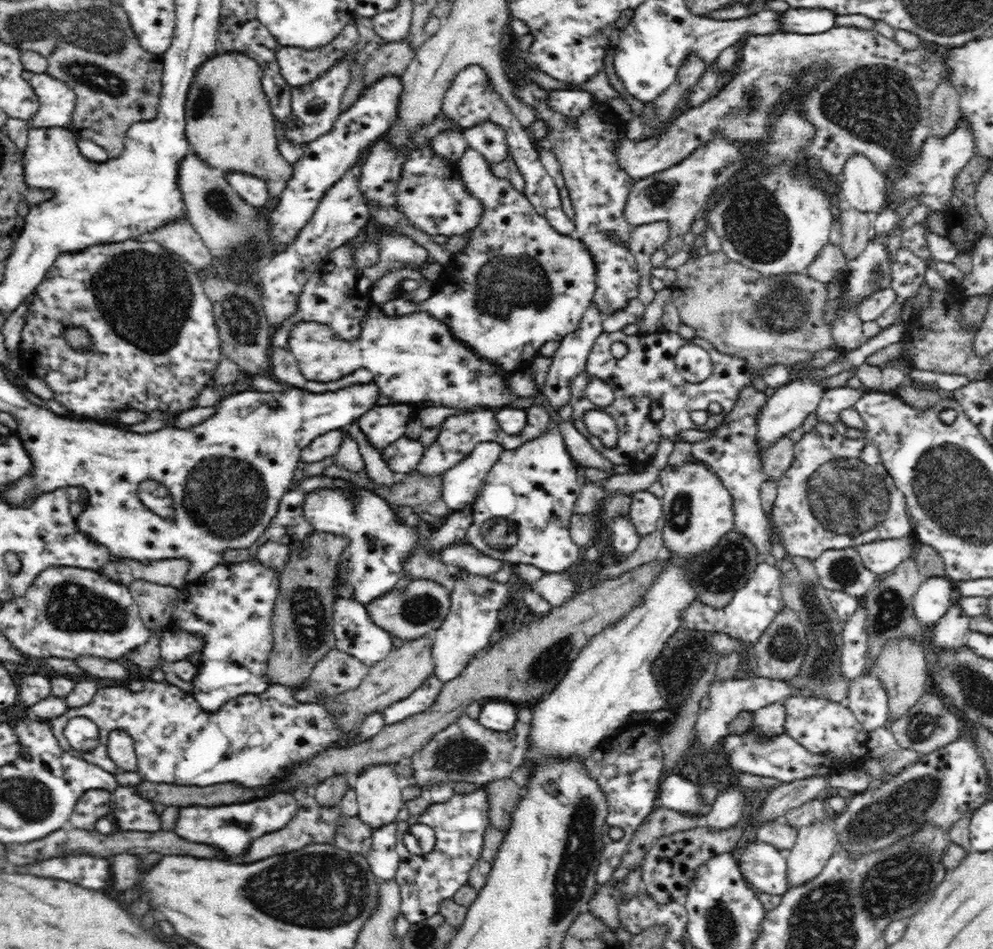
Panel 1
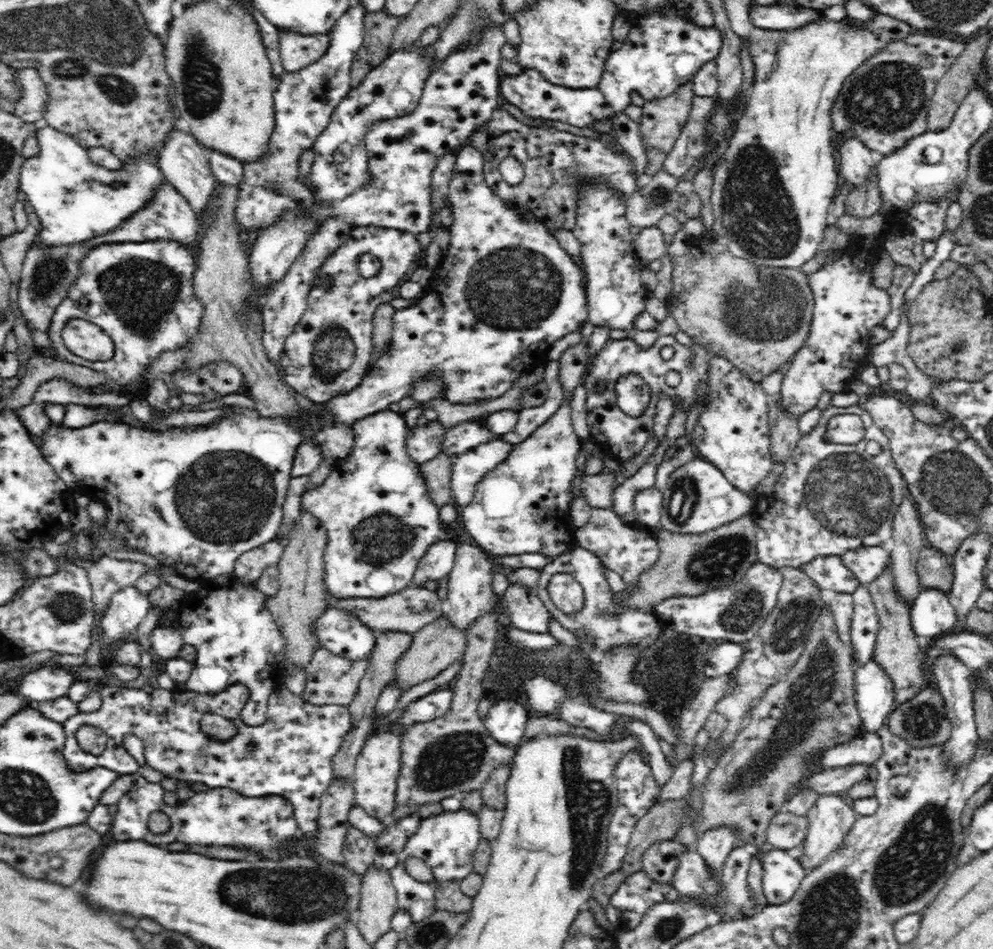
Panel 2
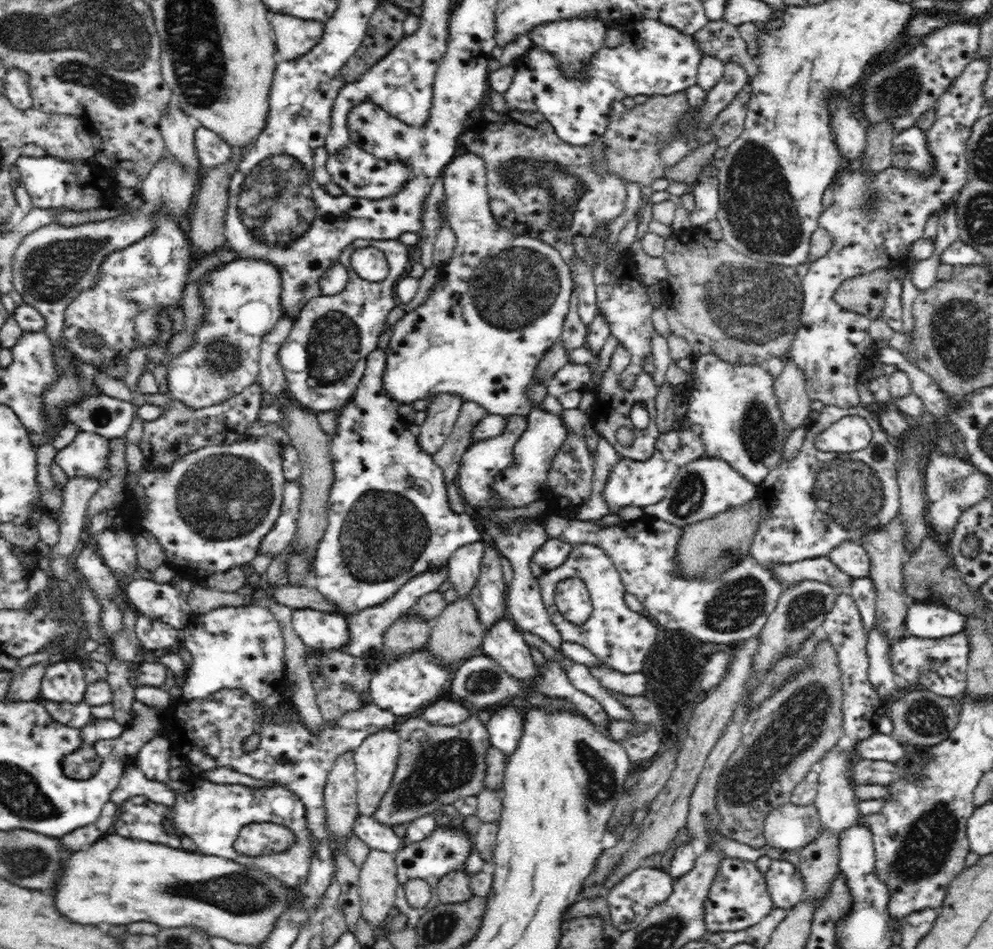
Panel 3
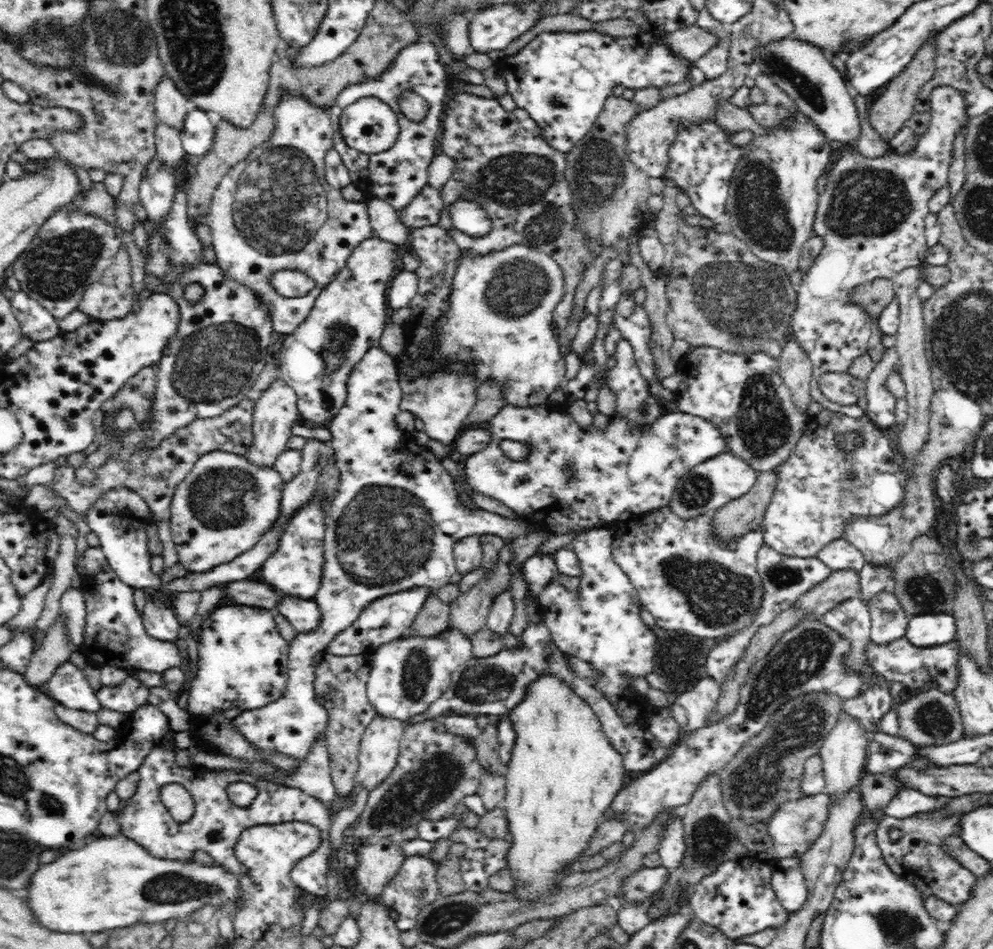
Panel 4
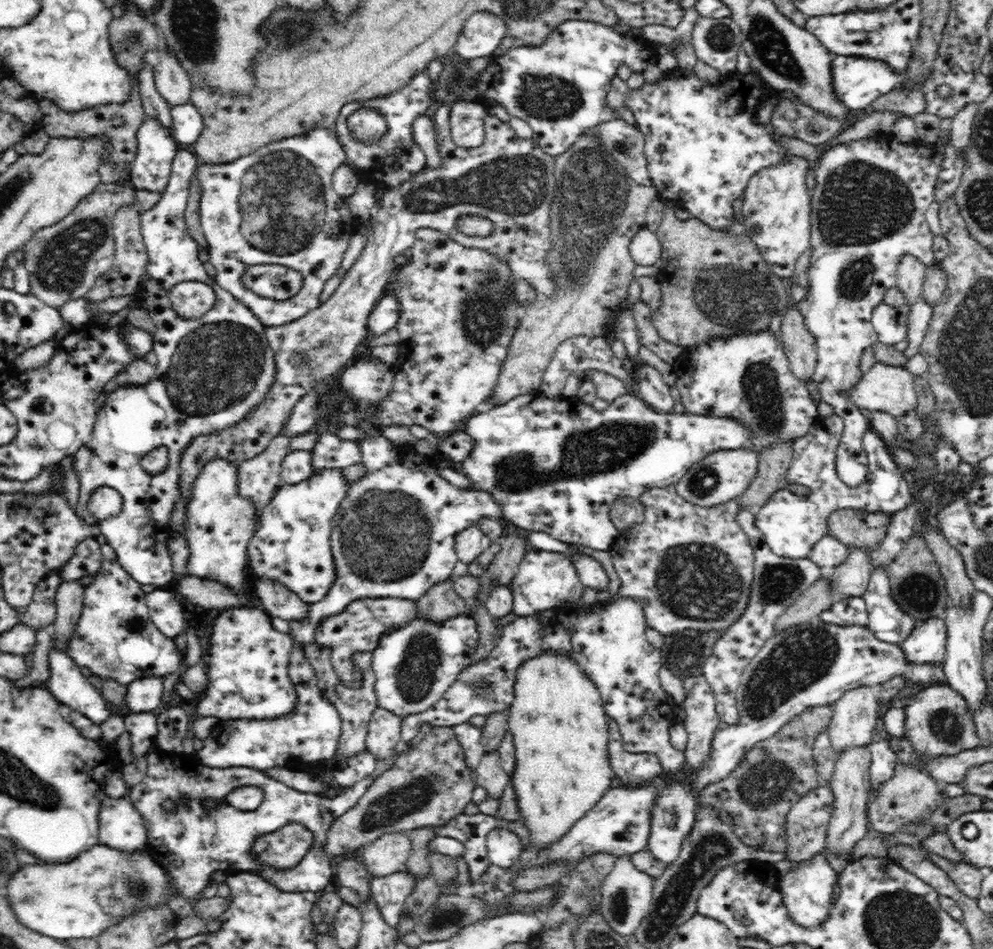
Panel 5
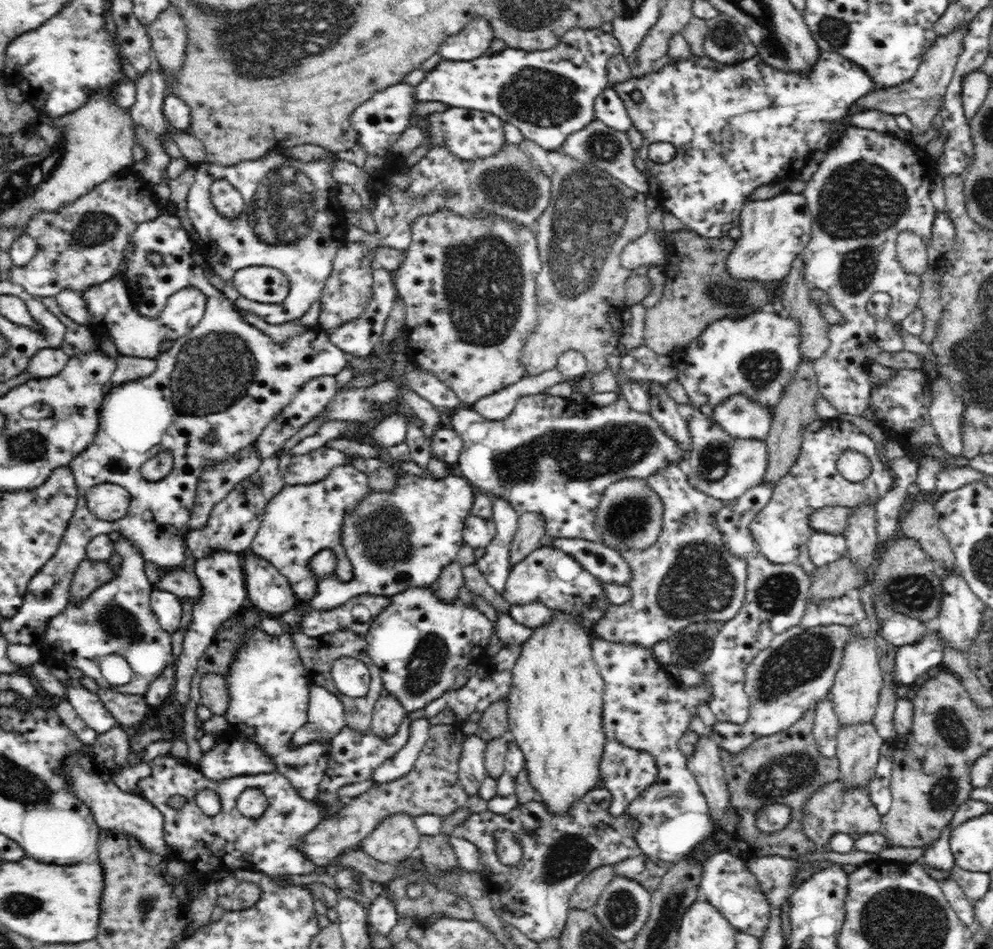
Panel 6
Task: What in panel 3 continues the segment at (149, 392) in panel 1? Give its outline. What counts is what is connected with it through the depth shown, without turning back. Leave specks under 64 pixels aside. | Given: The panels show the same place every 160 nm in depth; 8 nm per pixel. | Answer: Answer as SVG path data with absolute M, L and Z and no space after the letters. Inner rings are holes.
M160 210L155 229L129 247L108 254L100 262L94 286L80 293L67 307L63 328L67 348L99 367L111 358L124 358L135 349L152 346L160 338L161 311L180 304L184 298L189 273L196 264L190 246L185 229ZM85 333L96 333L106 348L97 352L83 346Z

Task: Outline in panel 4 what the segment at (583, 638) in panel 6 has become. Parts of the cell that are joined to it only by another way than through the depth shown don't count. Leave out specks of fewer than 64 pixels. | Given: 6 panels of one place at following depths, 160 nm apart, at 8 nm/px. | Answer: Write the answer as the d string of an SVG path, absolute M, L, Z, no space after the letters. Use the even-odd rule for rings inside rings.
M544 674L536 678L535 681L532 681L528 686L524 700L520 701L515 707L512 707L512 710L508 712L506 717L516 731L516 742L511 753L511 760L507 765L507 773L504 776L506 795L502 807L504 807L504 811L507 815L507 826L509 829L508 839L512 841L512 846L510 846L508 852L506 852L505 868L510 871L510 877L512 877L514 883L516 883L515 890L510 894L513 894L519 902L532 904L533 902L542 900L542 898L546 898L546 896L550 896L550 894L554 892L554 888L560 886L559 882L561 878L574 872L575 869L572 868L572 866L574 866L576 862L580 864L584 851L588 848L592 838L594 838L596 830L600 828L601 822L611 813L610 808L612 802L614 802L614 798L625 788L624 776L626 776L626 767L624 767L622 755L613 747L613 744L608 740L608 737L602 730L599 718L596 717L596 713L592 711L592 707L588 705L588 702L584 701L584 698L580 698L566 682L560 681L560 678L552 677L552 674Z

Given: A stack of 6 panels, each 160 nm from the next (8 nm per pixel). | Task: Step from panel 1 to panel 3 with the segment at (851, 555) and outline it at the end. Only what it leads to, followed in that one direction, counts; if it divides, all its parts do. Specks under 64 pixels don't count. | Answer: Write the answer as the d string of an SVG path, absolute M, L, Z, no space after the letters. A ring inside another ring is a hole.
M824 556L794 562L794 564L774 565L768 569L783 588L791 586L794 582L812 580L828 583L845 592L850 590L853 581L848 574L830 561L830 558Z

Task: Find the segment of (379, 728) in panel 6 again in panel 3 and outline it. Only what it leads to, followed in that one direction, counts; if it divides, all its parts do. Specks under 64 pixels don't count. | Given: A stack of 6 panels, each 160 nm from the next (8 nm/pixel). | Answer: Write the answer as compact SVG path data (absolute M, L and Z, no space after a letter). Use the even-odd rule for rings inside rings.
M386 728L379 730L376 734L368 735L360 746L353 751L353 760L355 761L355 778L357 781L357 802L359 806L359 814L365 816L373 816L379 807L382 798L386 792L390 790L394 773L397 770L399 758L400 737L395 728Z

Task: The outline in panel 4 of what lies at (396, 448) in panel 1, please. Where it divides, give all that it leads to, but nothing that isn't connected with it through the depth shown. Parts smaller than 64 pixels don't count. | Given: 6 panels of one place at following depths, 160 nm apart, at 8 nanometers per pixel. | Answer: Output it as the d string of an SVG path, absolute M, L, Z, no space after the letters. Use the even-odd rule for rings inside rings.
M436 369L425 377L406 379L400 375L398 380L403 392L400 411L407 410L416 414L424 423L424 431L432 440L446 446L453 444L464 429L464 420L475 406L476 388L480 384L474 373L454 375L448 369Z

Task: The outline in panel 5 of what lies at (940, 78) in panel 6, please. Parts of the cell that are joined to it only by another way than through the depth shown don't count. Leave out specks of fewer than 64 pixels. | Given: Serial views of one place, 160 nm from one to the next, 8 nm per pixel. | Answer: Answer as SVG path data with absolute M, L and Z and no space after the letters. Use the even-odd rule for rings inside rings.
M922 85L917 89L897 86L888 94L879 96L872 102L872 110L895 110L903 112L904 116L912 117L916 112L924 112L924 95L922 95Z

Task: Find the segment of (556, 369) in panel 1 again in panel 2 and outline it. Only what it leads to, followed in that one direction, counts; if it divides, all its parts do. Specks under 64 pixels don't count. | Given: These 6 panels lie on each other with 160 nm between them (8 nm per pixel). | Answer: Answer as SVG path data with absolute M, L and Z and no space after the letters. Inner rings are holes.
M589 320L582 324L580 330L582 339L579 344L569 347L558 358L558 377L560 385L564 391L564 400L559 410L548 418L548 421L538 427L524 442L519 442L512 446L511 453L480 479L475 490L475 496L470 504L461 507L458 512L464 530L474 538L476 546L484 550L488 555L496 557L508 557L509 555L542 554L551 558L554 562L558 556L566 554L576 548L573 538L573 530L568 525L569 510L573 500L578 497L572 493L572 481L574 480L576 469L576 457L578 456L581 440L571 426L571 400L574 389L582 380L586 368L590 362L588 353L588 342L594 332L594 325Z

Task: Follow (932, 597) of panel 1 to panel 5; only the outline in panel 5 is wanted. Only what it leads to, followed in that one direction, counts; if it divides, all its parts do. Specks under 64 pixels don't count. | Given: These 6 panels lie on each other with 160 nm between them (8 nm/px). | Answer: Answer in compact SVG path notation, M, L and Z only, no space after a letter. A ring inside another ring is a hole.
M930 617L918 621L900 645L910 662L941 664L947 655L946 639L947 627L942 617Z

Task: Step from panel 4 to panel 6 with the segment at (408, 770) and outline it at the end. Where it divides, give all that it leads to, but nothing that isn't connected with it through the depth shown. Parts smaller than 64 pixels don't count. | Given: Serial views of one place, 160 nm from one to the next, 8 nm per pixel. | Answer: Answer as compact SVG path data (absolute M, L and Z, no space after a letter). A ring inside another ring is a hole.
M458 724L431 725L428 740L418 754L413 770L403 778L372 786L350 805L344 806L336 817L320 822L301 840L305 856L317 866L333 868L340 855L358 849L362 840L368 838L385 818L396 814L408 815L412 819L426 814L446 817L464 808L470 796L462 789L458 777L464 734Z

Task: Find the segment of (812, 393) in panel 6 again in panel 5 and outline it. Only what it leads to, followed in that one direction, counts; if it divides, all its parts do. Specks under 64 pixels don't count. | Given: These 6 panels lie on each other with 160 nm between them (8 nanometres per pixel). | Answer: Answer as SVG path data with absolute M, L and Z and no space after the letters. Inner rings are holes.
M776 442L775 445L764 446L760 450L759 464L754 480L738 497L739 510L750 509L756 513L777 490L792 490L798 495L807 494L808 488L800 484L786 482L786 474L792 462L791 442Z

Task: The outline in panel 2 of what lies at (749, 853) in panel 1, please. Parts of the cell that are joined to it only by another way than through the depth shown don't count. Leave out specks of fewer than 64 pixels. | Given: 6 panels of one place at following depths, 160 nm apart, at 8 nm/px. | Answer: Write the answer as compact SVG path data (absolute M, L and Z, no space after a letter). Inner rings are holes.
M776 848L766 852L752 849L752 852L762 867L762 887L768 905L784 905L792 900L808 873L798 862L796 854Z

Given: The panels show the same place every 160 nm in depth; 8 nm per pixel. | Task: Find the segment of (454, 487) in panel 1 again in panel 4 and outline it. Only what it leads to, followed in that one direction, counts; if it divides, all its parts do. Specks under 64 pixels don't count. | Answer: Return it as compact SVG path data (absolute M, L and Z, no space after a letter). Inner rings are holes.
M504 406L492 420L482 426L489 432L489 442L482 450L470 454L464 464L466 482L472 488L471 492L499 500L504 506L521 514L525 522L534 523L554 534L568 534L572 530L578 535L602 528L607 522L618 521L619 516L626 511L635 515L663 507L672 498L676 481L688 470L727 450L724 434L720 433L715 424L680 411L660 415L651 427L634 433L625 418L612 419L603 431L598 431L594 426L580 430L580 426L568 414L548 410L548 406ZM503 440L531 444L533 447L529 457L523 461L508 458L500 446ZM566 466L575 470L575 477L568 479L564 471Z

